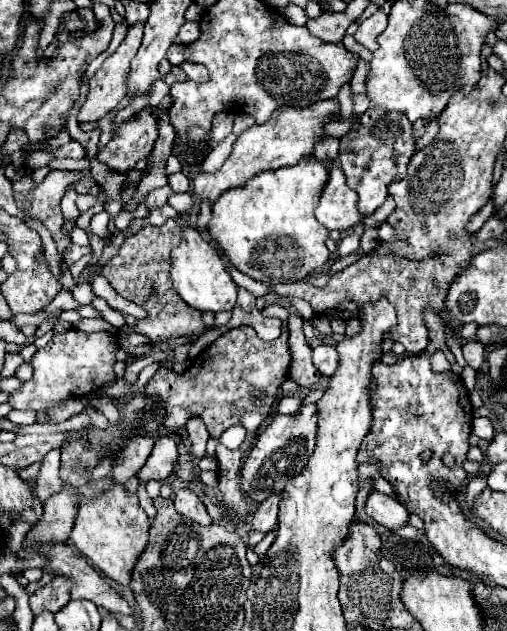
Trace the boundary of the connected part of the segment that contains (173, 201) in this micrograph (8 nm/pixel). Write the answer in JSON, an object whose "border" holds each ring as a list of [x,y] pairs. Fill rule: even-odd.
{"border":[[[184,192],[184,194],[172,194],[168,204],[172,208],[176,208],[178,212],[190,212],[192,206],[194,206],[194,200],[192,200],[192,196],[188,192]]]}

